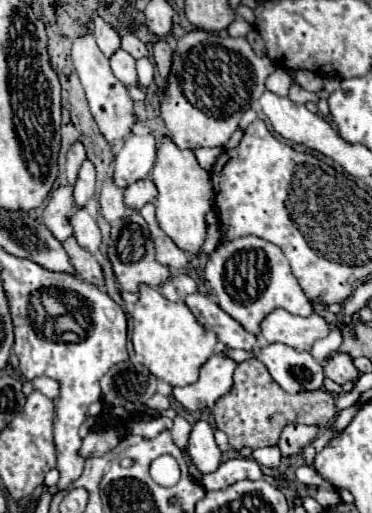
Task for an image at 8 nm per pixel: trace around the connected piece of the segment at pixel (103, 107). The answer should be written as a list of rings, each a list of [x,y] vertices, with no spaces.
[[[91,18],[85,22],[83,34],[73,40],[73,56],[71,56],[71,58],[73,58],[73,64],[75,64],[75,68],[77,68],[79,80],[81,80],[83,88],[85,88],[85,94],[87,94],[87,100],[89,100],[93,118],[97,120],[101,134],[107,138],[109,144],[117,146],[119,140],[123,140],[125,136],[131,134],[131,128],[133,128],[133,124],[135,124],[133,102],[131,102],[131,98],[127,96],[125,86],[113,76],[113,72],[111,72],[111,68],[109,68],[109,60],[107,60],[107,58],[103,56],[103,52],[99,50],[97,42],[95,42],[95,24],[93,24]]]

